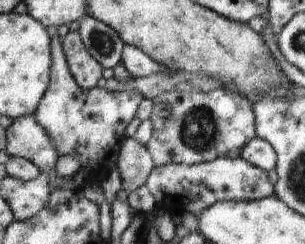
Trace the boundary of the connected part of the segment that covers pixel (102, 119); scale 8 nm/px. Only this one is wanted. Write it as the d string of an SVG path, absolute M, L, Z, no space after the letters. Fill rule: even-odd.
M56 30L50 32L50 83L33 115L50 135L59 156L75 154L80 167L87 168L85 184L101 184L117 164L117 154L126 139L125 128L143 97L136 91L115 92L106 87L84 91L70 73L61 38Z

